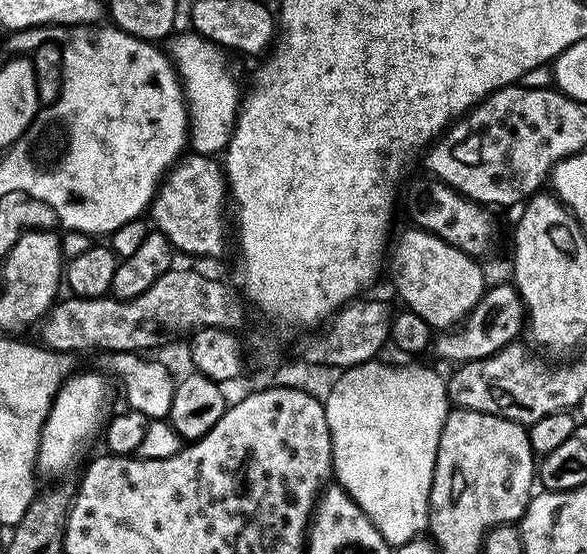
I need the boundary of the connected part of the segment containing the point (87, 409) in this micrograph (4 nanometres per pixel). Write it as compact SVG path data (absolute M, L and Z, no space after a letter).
M74 372L52 399L51 409L40 433L39 453L36 455L37 473L40 478L63 477L79 460L82 462L88 456L87 448L97 441L113 412L112 382L100 373L86 372Z

